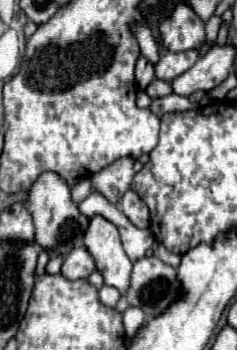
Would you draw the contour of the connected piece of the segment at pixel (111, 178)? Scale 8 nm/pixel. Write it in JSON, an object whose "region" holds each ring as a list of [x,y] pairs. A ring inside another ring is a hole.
{"region":[[[124,157],[124,159],[118,159],[116,163],[112,163],[110,167],[94,173],[90,177],[94,191],[104,195],[110,203],[120,205],[122,195],[130,189],[130,183],[134,177],[132,165],[134,165],[134,159]]]}

